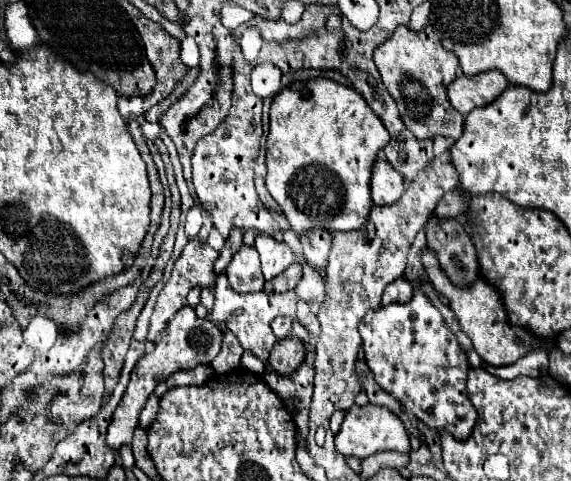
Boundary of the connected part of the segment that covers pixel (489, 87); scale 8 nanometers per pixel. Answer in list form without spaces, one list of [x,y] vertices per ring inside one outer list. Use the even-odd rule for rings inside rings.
[[[488,70],[476,76],[458,76],[448,84],[450,104],[464,116],[474,108],[488,106],[508,88],[508,80],[498,70]]]

